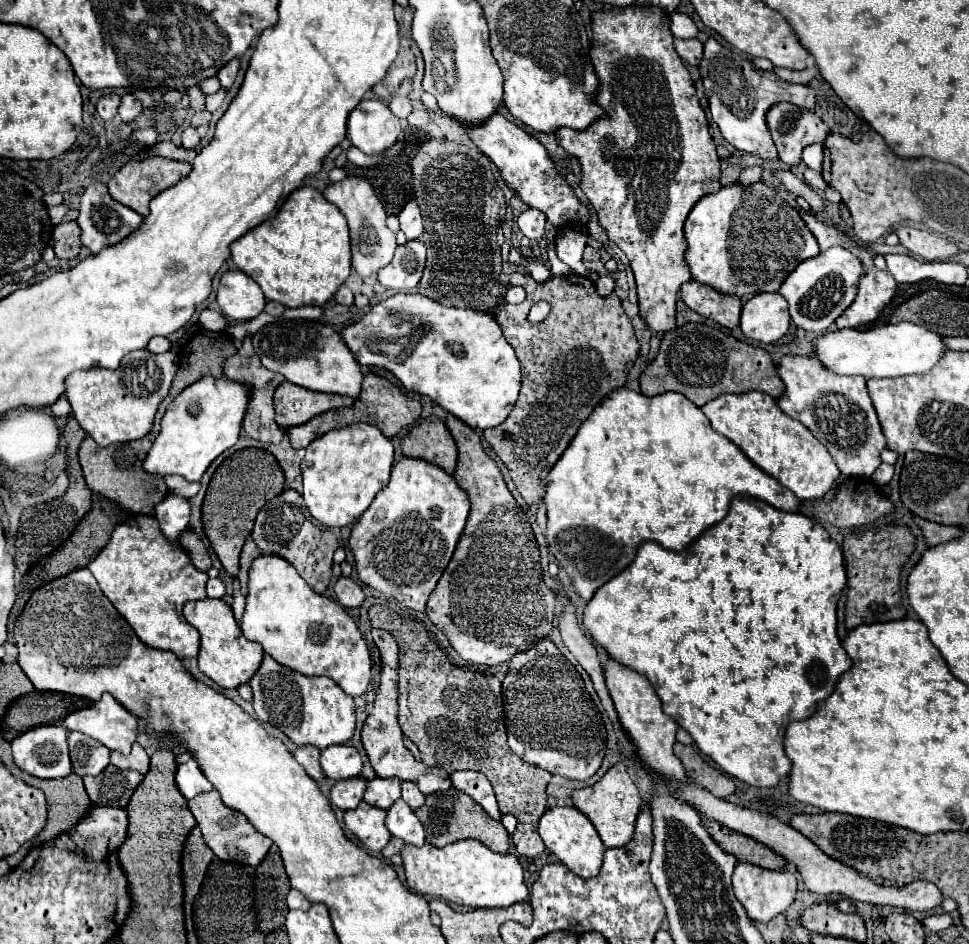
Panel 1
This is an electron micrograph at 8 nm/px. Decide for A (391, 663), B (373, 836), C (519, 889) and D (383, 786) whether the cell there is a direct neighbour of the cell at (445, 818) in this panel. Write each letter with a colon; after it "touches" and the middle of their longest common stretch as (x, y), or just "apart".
A: touches (438, 791)
B: apart
C: touches (464, 839)
D: apart

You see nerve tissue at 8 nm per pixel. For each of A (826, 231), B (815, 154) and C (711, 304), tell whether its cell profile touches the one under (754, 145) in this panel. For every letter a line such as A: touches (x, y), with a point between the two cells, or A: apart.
A: apart
B: apart
C: apart

